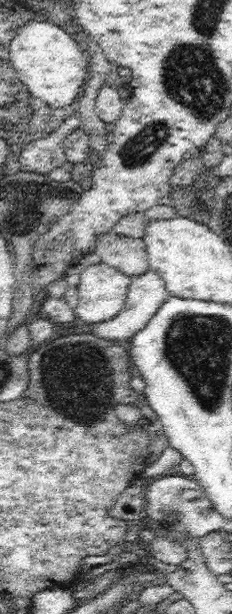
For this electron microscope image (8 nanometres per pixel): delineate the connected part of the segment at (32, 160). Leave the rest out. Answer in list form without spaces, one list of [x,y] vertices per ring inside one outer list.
[[[79,112],[63,121],[49,136],[30,142],[20,152],[17,161],[25,172],[47,174],[66,164],[65,140],[82,126]]]

